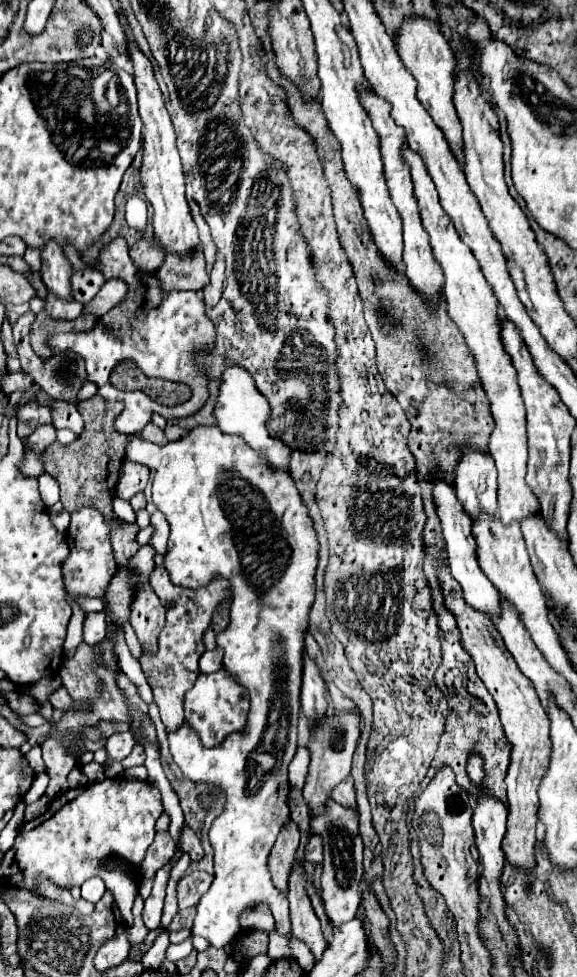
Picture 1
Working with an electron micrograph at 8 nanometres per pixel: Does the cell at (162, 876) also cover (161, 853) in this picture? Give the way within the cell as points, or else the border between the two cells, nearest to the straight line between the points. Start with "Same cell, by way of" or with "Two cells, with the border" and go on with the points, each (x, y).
Two cells, with the border (154, 877), (158, 870), (169, 865), (178, 850)

